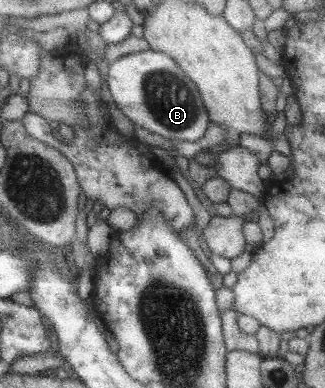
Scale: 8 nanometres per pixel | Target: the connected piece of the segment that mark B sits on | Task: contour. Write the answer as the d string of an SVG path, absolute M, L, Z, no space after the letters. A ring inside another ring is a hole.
M141 51L108 63L107 83L120 111L135 124L172 141L199 139L211 121L196 85L168 54Z

